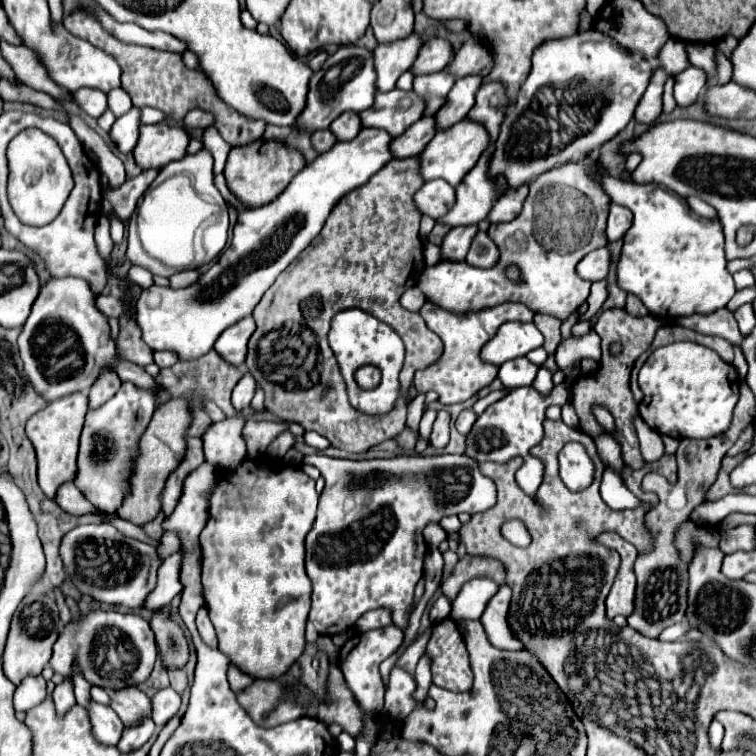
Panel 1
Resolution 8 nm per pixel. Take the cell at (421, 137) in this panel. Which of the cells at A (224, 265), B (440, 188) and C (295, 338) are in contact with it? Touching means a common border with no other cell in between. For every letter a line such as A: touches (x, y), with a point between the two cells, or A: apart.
A: touches (389, 148)
B: apart
C: touches (404, 158)

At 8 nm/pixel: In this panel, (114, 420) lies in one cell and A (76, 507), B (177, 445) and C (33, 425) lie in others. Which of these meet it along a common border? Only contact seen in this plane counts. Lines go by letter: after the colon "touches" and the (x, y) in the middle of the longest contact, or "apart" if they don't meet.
A: touches (85, 497)
B: touches (135, 460)
C: touches (78, 444)

